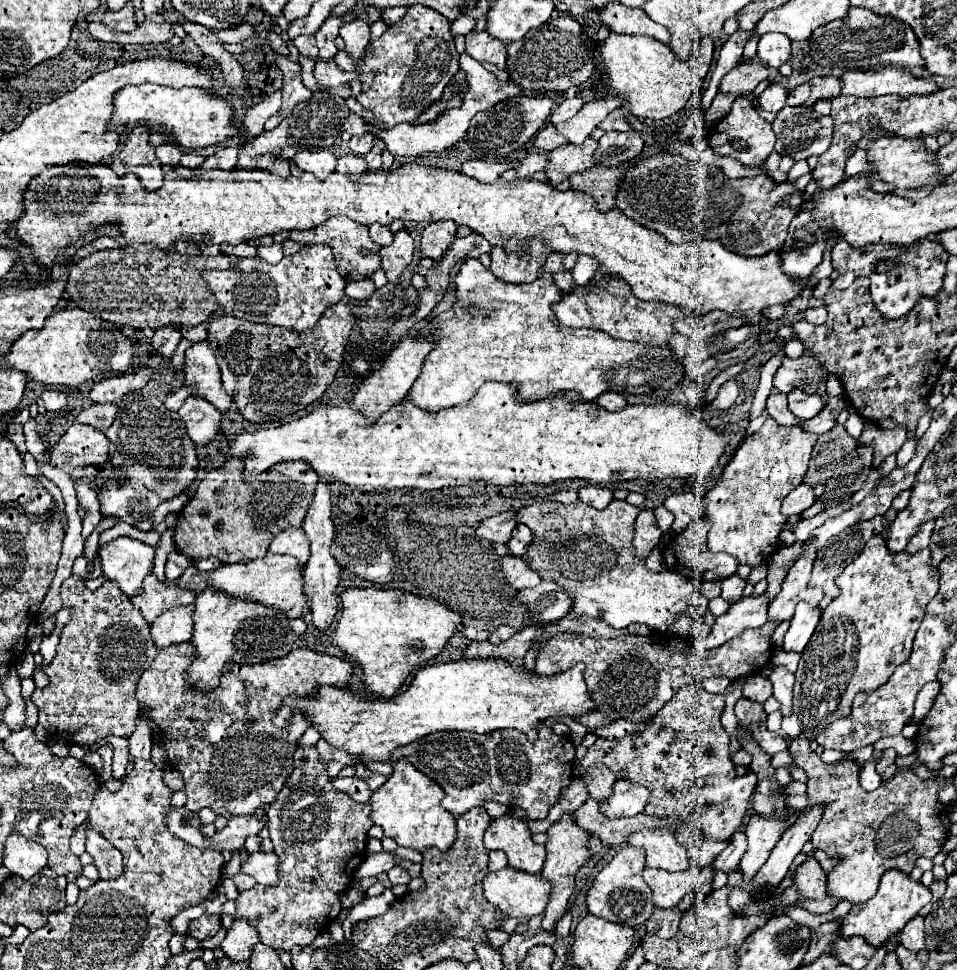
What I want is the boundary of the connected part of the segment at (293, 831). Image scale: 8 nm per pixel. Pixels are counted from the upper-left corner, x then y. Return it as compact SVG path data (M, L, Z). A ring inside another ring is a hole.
M315 746L297 748L293 774L287 778L281 794L267 810L267 828L275 854L279 856L279 880L273 886L253 886L241 892L235 900L237 918L247 918L247 922L257 928L261 942L275 950L291 950L293 946L309 946L319 932L327 932L329 924L341 912L341 894L349 888L353 872L367 856L367 832L371 822L371 804L359 804L347 794L337 792L327 776L327 764L319 758Z

